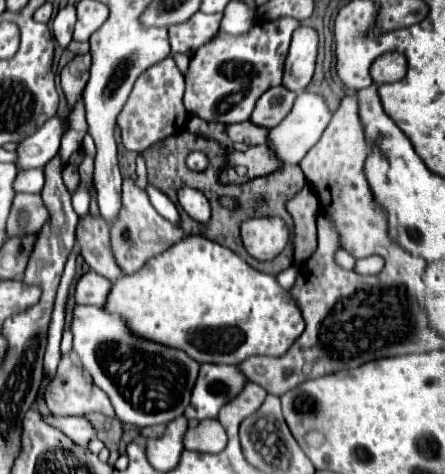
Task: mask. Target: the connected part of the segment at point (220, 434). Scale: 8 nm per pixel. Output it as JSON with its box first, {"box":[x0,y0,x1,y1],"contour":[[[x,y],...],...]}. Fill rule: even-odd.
{"box":[183,419,227,453],"contour":[[[205,419],[197,427],[189,427],[183,435],[183,447],[199,453],[221,453],[227,445],[227,433],[215,419]]]}

